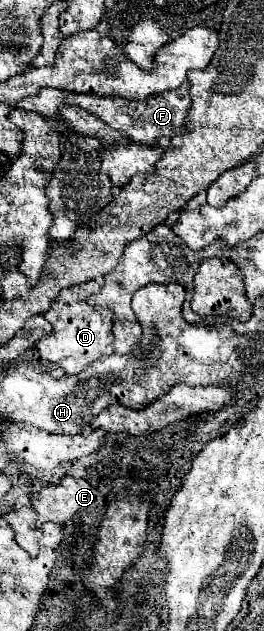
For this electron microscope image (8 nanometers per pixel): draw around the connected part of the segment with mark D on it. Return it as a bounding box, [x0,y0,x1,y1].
[34,279,112,377]

